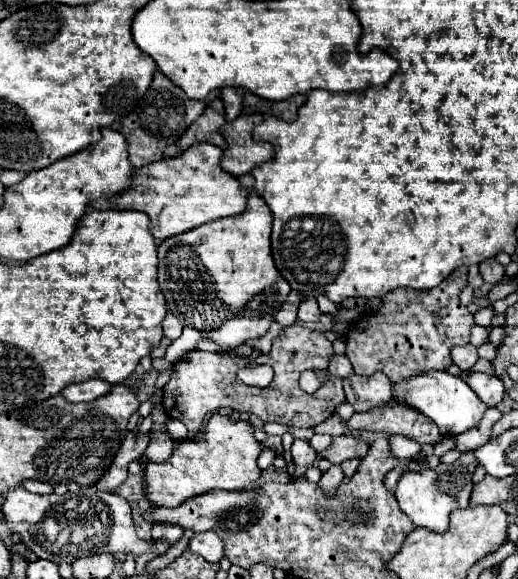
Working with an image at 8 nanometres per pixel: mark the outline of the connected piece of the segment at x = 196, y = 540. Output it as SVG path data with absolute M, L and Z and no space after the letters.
M214 530L194 534L188 542L188 550L202 556L208 562L220 562L220 558L224 556L222 540L218 538L218 534Z

